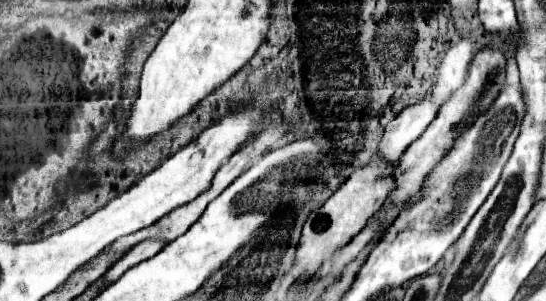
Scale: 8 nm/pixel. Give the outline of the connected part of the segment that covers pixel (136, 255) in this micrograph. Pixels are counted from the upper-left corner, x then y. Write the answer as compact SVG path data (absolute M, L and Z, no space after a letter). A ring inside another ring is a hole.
M144 240L142 244L138 244L138 246L134 246L132 250L128 250L118 262L114 262L112 268L108 268L108 272L104 274L104 280L116 282L128 268L132 268L132 266L136 266L136 264L140 264L140 262L152 258L152 256L158 254L164 246L166 246L166 242L162 242L162 240Z

